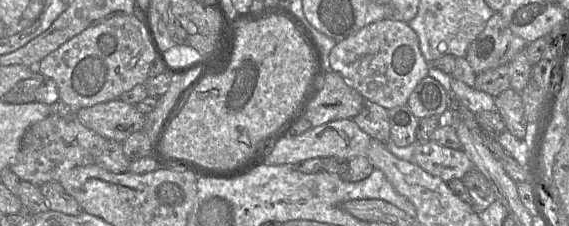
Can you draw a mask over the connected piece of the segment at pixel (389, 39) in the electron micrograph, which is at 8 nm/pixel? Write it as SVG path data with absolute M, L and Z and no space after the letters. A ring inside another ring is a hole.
M386 18L371 23L354 35L337 42L330 55L329 70L341 75L364 99L389 110L406 105L408 99L422 79L428 76L429 64L419 47L419 38L408 23Z

